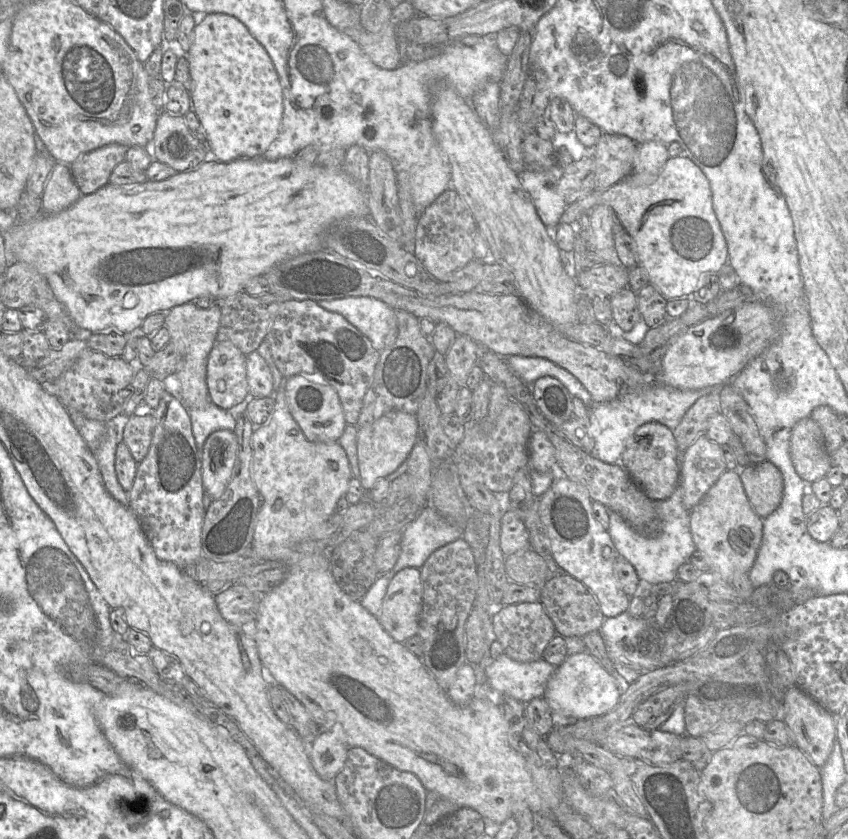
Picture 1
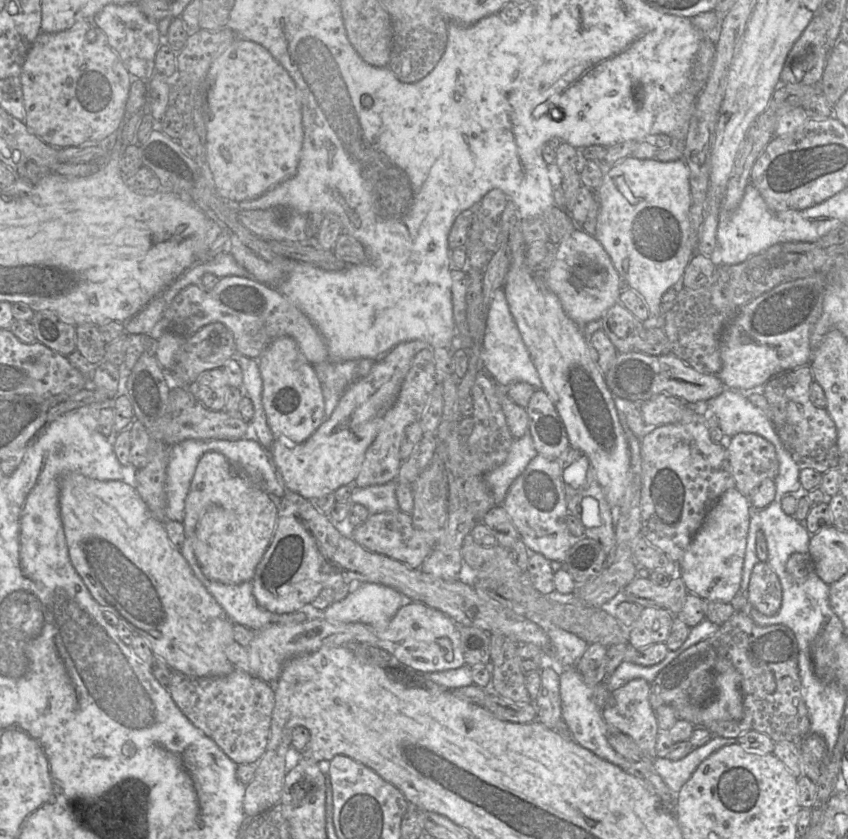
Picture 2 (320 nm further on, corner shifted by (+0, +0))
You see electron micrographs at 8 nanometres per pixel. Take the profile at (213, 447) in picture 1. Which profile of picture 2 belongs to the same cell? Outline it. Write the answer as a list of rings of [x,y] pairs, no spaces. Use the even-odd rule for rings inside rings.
[[[214,451],[203,454],[186,497],[183,525],[185,538],[190,540],[199,566],[208,579],[231,585],[252,580],[272,540],[278,520],[279,500],[234,470],[223,454]]]

